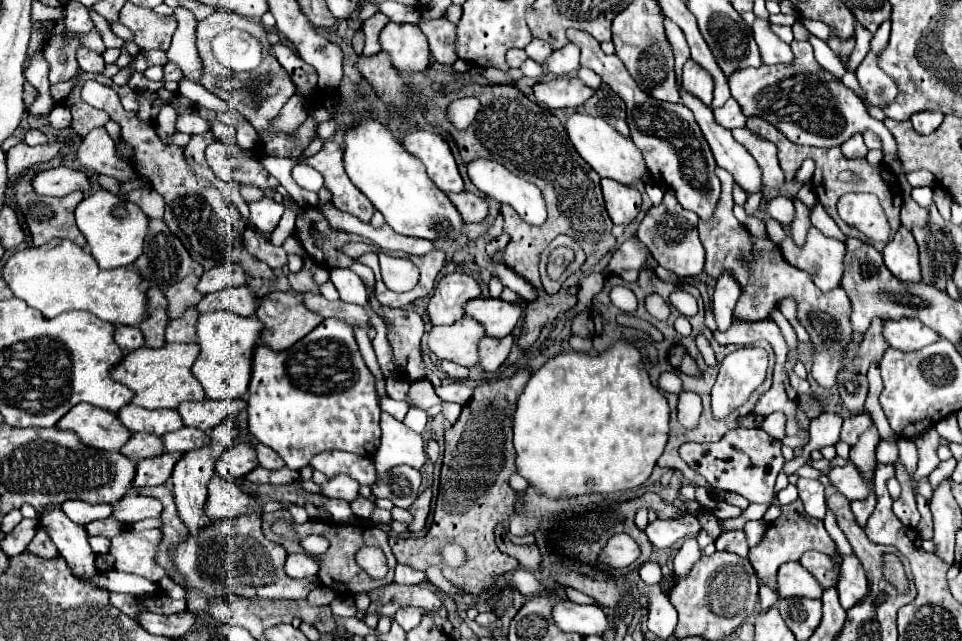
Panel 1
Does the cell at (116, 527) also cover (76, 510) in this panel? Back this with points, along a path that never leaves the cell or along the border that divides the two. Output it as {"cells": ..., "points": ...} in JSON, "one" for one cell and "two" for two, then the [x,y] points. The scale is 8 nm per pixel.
{"cells":"two","points":[[85,526],[88,526],[92,521],[98,519],[105,519],[113,516]]}

